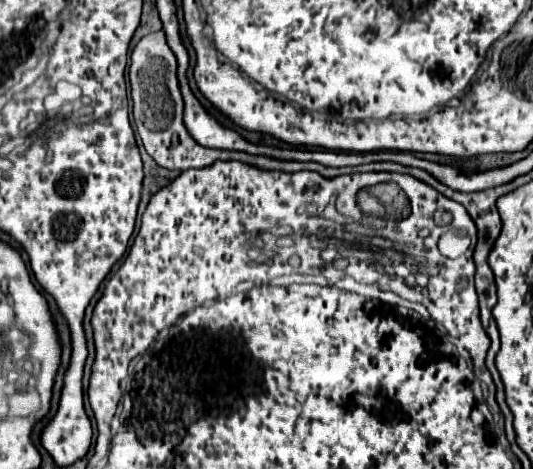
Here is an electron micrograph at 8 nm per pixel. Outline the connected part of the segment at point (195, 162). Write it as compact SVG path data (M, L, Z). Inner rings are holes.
M164 30L144 36L132 50L130 88L134 100L134 122L146 152L168 170L190 170L212 164L214 160L236 160L236 150L212 150L196 144L184 126L184 100L176 78L176 56L168 46Z

